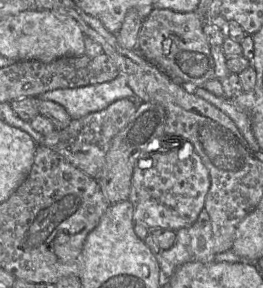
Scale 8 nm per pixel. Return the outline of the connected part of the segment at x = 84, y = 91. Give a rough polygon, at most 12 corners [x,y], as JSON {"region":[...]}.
{"region":[[128,76],[45,92],[72,119],[134,98]]}

